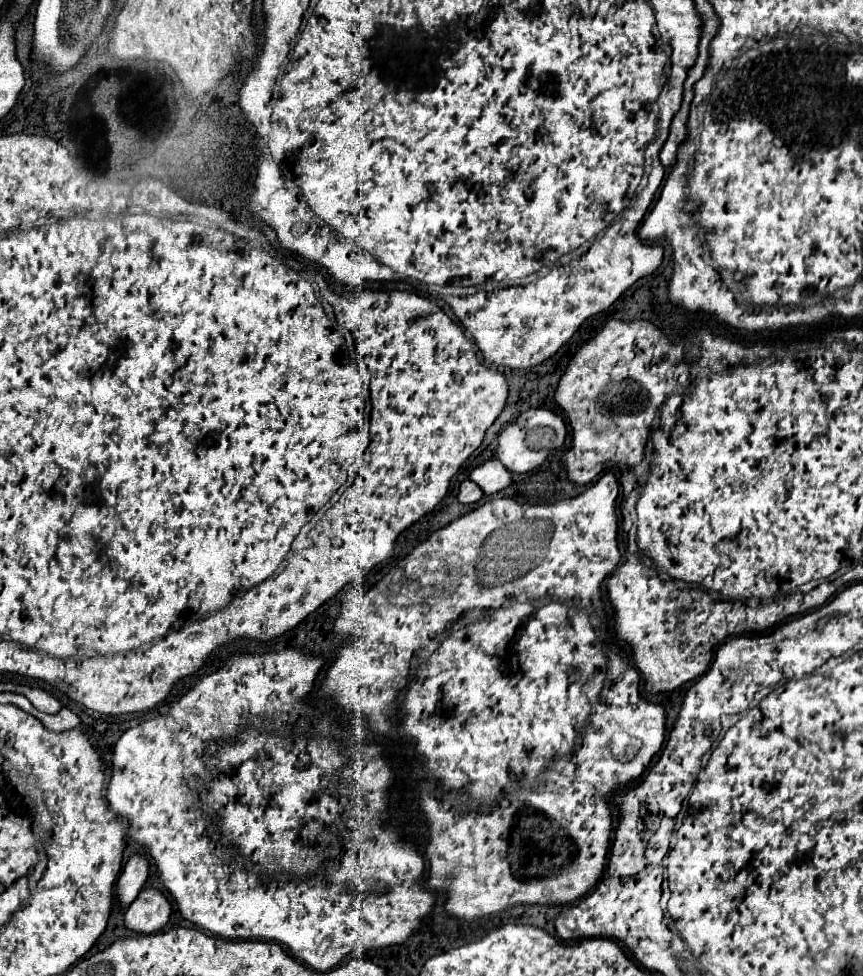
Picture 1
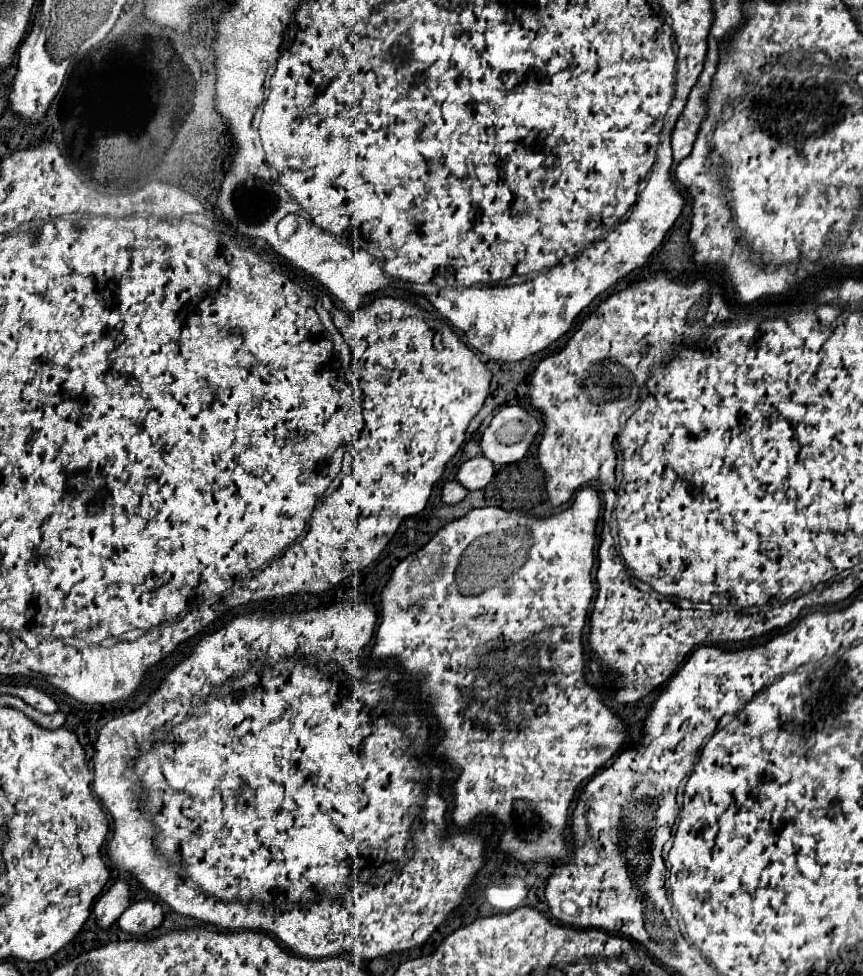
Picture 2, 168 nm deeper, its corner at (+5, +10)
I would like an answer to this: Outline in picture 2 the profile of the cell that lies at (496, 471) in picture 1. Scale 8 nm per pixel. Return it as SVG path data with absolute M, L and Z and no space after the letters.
M473 457L469 461L465 461L461 467L459 467L459 473L457 473L457 481L461 485L465 485L469 491L475 491L475 489L483 489L491 479L493 479L493 461L489 461L487 457Z

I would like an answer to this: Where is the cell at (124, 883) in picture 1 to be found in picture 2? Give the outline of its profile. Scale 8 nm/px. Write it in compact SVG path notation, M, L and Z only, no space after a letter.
M123 879L115 881L109 887L109 891L105 895L101 895L97 899L97 903L93 905L93 913L97 917L97 923L101 927L105 927L105 929L109 925L113 925L121 917L121 913L127 909L129 899L131 899L131 887L129 887L129 883L123 881Z

